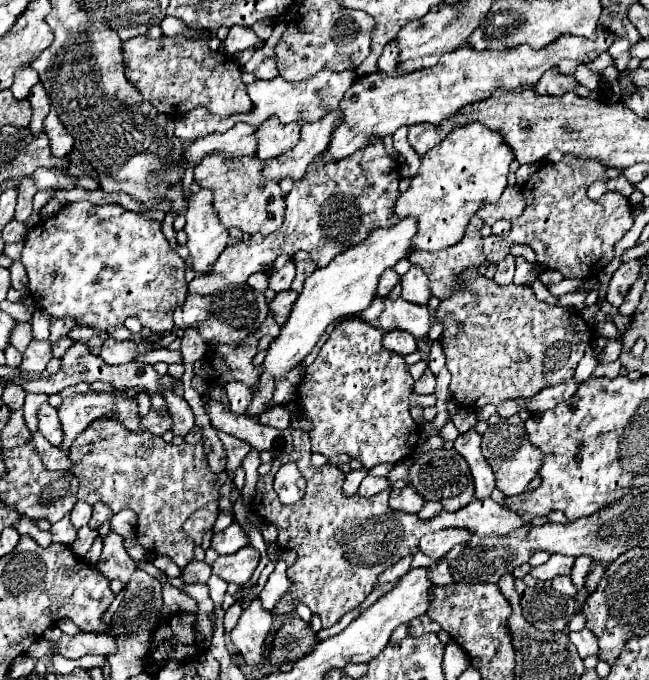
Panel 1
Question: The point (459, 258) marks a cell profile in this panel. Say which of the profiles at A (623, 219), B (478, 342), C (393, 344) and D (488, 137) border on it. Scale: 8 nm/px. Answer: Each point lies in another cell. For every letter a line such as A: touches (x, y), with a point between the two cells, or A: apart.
A: touches (482, 250)
B: touches (455, 280)
C: apart
D: touches (448, 247)

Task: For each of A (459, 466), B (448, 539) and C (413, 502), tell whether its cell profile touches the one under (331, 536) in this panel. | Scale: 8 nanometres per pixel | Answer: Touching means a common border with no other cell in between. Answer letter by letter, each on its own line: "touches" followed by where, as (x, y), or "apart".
A: touches (460, 507)
B: touches (445, 528)
C: touches (398, 510)

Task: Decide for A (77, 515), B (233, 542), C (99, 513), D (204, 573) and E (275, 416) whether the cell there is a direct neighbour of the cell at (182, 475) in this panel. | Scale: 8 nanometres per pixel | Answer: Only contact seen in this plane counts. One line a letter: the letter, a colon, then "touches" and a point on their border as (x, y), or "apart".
A: touches (86, 502)
B: apart
C: touches (105, 505)
D: touches (187, 563)
E: apart

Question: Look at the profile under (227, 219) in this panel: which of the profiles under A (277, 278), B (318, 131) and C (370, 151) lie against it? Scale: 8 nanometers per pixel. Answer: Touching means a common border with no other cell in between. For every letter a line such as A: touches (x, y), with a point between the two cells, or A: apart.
A: apart
B: touches (267, 177)
C: touches (277, 228)

